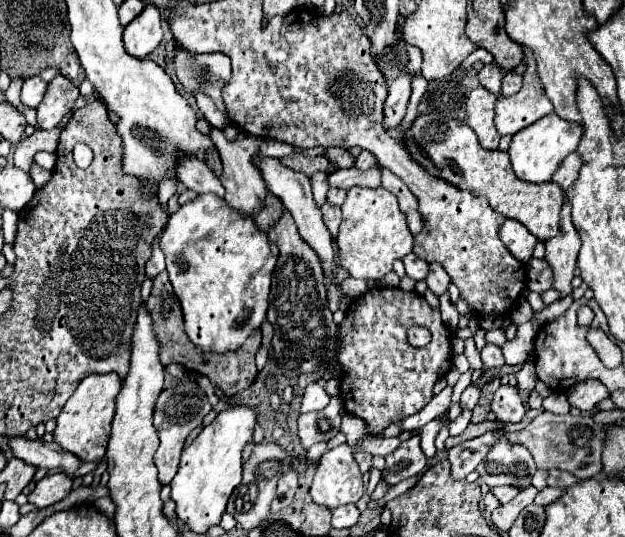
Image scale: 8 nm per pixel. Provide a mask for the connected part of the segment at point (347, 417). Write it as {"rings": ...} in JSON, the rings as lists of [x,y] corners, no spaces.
{"rings":[[[344,414],[340,432],[346,436],[346,442],[348,442],[348,446],[352,446],[352,448],[354,448],[356,440],[358,440],[362,434],[368,434],[368,432],[366,432],[366,424],[364,424],[358,416],[352,416],[352,414]]]}

